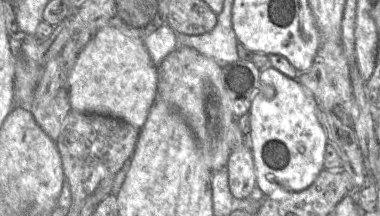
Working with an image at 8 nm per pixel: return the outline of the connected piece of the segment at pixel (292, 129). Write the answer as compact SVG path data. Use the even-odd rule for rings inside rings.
M275 68L261 69L260 86L249 110L251 151L254 160L257 187L265 197L271 199L285 198L294 192L308 188L323 170L324 152L327 145L325 128L316 114L316 101L299 83ZM262 86L271 86L275 90L273 99L268 99L262 92Z

